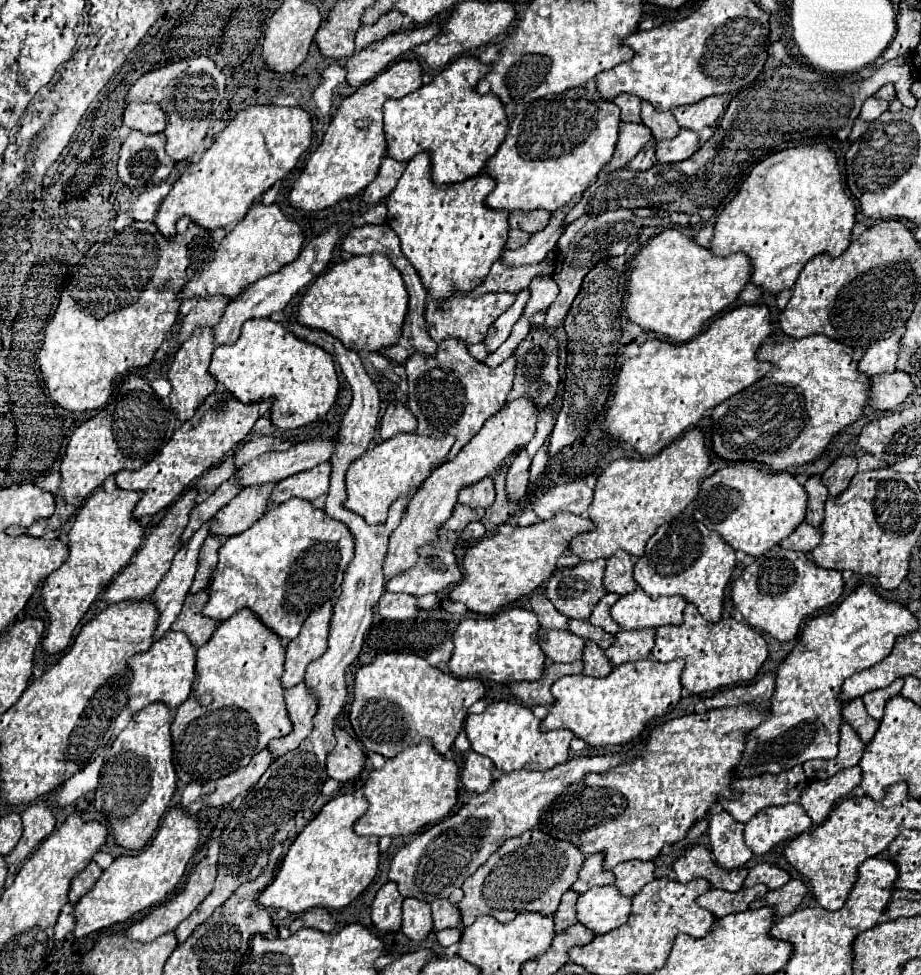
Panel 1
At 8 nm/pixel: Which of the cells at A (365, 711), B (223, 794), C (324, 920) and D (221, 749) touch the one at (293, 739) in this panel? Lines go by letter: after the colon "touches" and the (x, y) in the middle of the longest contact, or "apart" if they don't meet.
A: apart
B: touches (271, 752)
C: apart
D: touches (289, 718)

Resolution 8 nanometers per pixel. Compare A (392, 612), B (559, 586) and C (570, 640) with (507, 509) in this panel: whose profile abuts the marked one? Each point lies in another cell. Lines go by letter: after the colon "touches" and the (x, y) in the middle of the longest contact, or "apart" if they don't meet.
A: apart
B: apart
C: apart

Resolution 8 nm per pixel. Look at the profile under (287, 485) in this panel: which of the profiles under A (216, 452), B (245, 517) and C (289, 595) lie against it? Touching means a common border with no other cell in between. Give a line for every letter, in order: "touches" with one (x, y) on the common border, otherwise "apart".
A: apart
B: touches (272, 492)
C: touches (292, 497)

